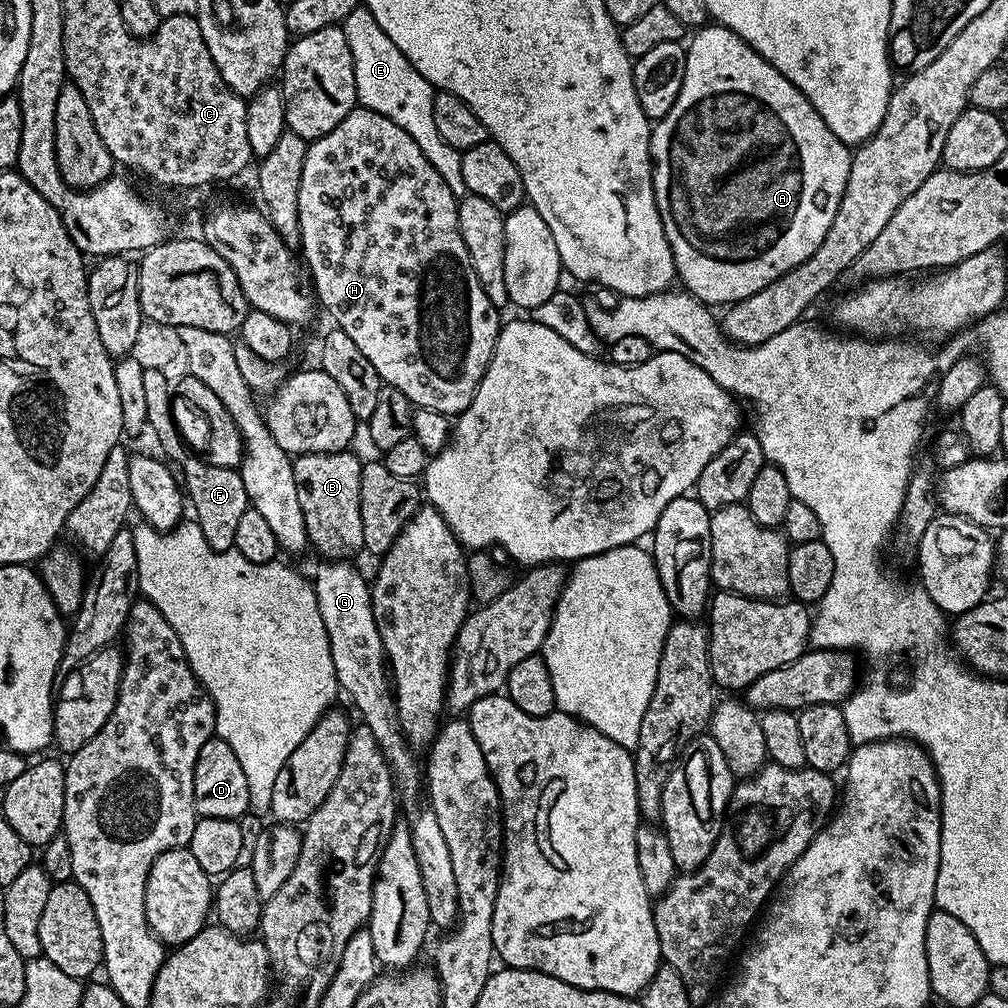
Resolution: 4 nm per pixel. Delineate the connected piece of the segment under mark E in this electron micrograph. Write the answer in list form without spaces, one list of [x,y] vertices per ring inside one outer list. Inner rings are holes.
[[[363,6],[350,10],[346,14],[342,25],[346,34],[346,42],[350,42],[350,54],[354,62],[354,82],[356,83],[356,99],[359,107],[369,108],[402,126],[414,142],[418,142],[418,150],[426,154],[430,166],[442,174],[442,182],[450,186],[450,190],[458,198],[469,195],[468,187],[462,178],[462,153],[457,148],[450,146],[450,142],[442,139],[442,134],[438,134],[438,126],[434,126],[434,98],[436,92],[432,83],[386,38],[384,31],[378,26],[374,14]]]

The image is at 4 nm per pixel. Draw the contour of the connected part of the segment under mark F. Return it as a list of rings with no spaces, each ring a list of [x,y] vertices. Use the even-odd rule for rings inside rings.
[[[188,455],[184,460],[184,476],[182,472],[182,488],[187,503],[191,511],[192,508],[196,511],[194,519],[209,546],[216,552],[227,552],[234,542],[234,529],[238,527],[242,514],[246,514],[250,507],[246,486],[242,486],[242,478],[237,469],[214,466],[199,455]]]

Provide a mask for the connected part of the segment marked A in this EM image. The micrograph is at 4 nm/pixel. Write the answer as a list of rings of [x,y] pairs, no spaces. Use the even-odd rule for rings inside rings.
[[[705,26],[693,31],[691,36],[686,44],[686,74],[682,90],[678,90],[678,98],[674,98],[670,114],[655,121],[652,130],[652,185],[658,214],[672,247],[679,283],[684,283],[685,285],[681,285],[703,304],[731,306],[742,298],[750,298],[750,294],[758,294],[763,288],[770,286],[770,282],[782,278],[782,274],[806,262],[806,258],[810,258],[810,254],[814,254],[814,250],[822,246],[826,230],[830,230],[830,222],[834,222],[834,214],[838,214],[838,202],[842,202],[842,194],[846,190],[846,182],[852,169],[852,152],[849,145],[842,143],[834,130],[826,126],[812,103],[787,78],[778,74],[778,70],[774,70],[770,62],[763,60],[741,36],[734,34],[729,28],[719,26]]]

